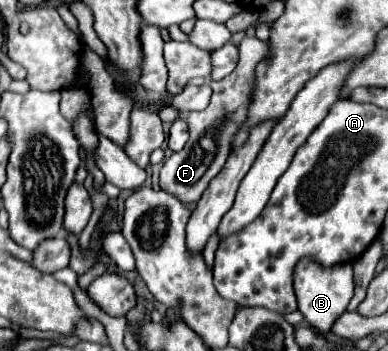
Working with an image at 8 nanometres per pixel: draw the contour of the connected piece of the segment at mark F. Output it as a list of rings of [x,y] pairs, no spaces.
[[[245,37],[239,45],[239,65],[235,67],[235,71],[221,81],[209,83],[213,89],[211,103],[203,111],[181,113],[181,117],[189,123],[189,135],[191,137],[181,151],[173,153],[165,161],[165,165],[161,169],[161,179],[159,179],[159,185],[163,191],[179,197],[179,201],[183,201],[185,205],[197,203],[201,199],[209,181],[223,169],[223,165],[227,161],[233,135],[241,127],[241,123],[245,121],[245,113],[247,113],[251,89],[253,89],[255,67],[261,59],[267,57],[267,53],[269,53],[267,43],[259,41],[257,37]]]

